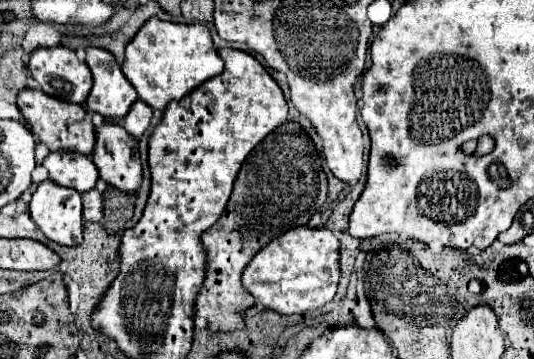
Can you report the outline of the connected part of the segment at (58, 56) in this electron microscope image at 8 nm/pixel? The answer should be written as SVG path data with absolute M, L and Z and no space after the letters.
M54 46L54 48L36 48L30 54L30 62L28 62L28 70L30 76L38 82L38 86L64 102L72 102L72 104L82 104L92 88L92 74L88 70L88 66L84 62L80 62L76 58L76 54L66 48L66 46Z

